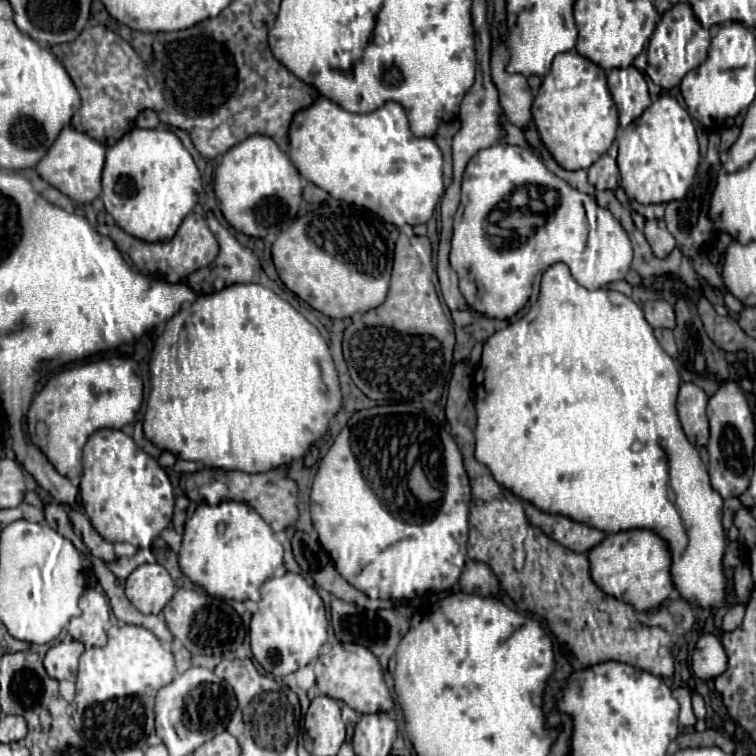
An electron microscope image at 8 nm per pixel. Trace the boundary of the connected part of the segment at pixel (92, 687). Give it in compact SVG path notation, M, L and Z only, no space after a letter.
M120 624L108 630L108 642L100 648L84 650L76 676L76 698L72 702L72 720L76 732L92 748L120 754L126 748L142 748L154 730L154 694L172 682L176 674L170 648L150 630L134 624Z

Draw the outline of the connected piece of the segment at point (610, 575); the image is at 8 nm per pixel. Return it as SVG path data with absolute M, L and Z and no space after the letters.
M626 530L608 534L598 546L594 546L594 550L588 552L588 560L594 584L608 596L632 604L638 612L660 606L674 588L670 580L668 546L658 534L650 530Z

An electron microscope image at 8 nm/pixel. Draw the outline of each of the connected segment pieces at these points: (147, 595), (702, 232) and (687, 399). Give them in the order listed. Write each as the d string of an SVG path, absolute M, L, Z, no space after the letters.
M142 564L126 580L126 596L142 614L160 614L174 592L176 584L160 564Z
M708 148L708 154L706 158L700 162L698 166L698 174L692 182L692 188L688 190L686 198L682 200L674 200L674 202L668 202L666 204L666 226L670 230L670 234L676 238L676 244L678 248L686 254L686 256L692 256L710 236L712 232L712 222L708 220L706 212L708 212L708 202L710 202L710 194L714 190L714 180L716 180L716 174L720 170L720 158L718 158L718 150L716 148Z
M682 384L678 394L678 416L688 440L694 446L706 446L708 442L708 418L706 418L708 396L694 384Z

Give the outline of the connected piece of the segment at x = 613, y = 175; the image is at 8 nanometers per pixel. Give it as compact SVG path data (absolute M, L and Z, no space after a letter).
M602 154L588 170L588 180L596 190L614 190L618 186L618 166L608 154Z

